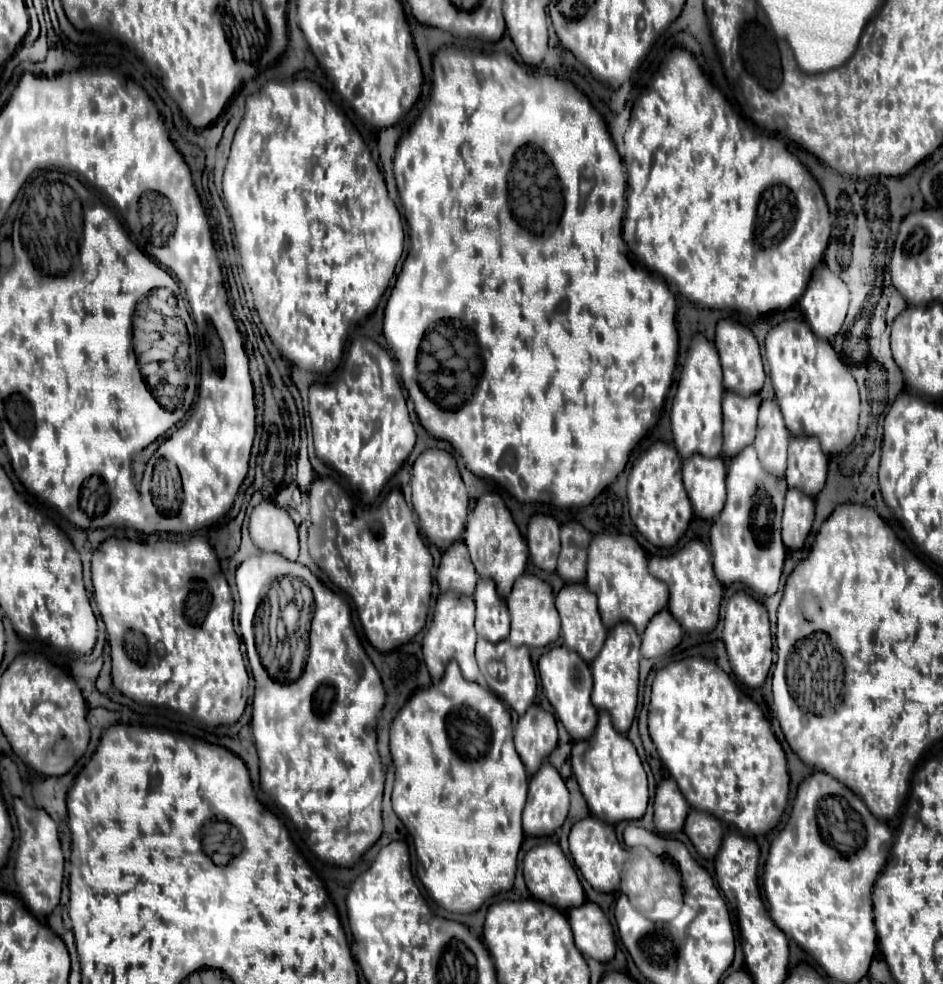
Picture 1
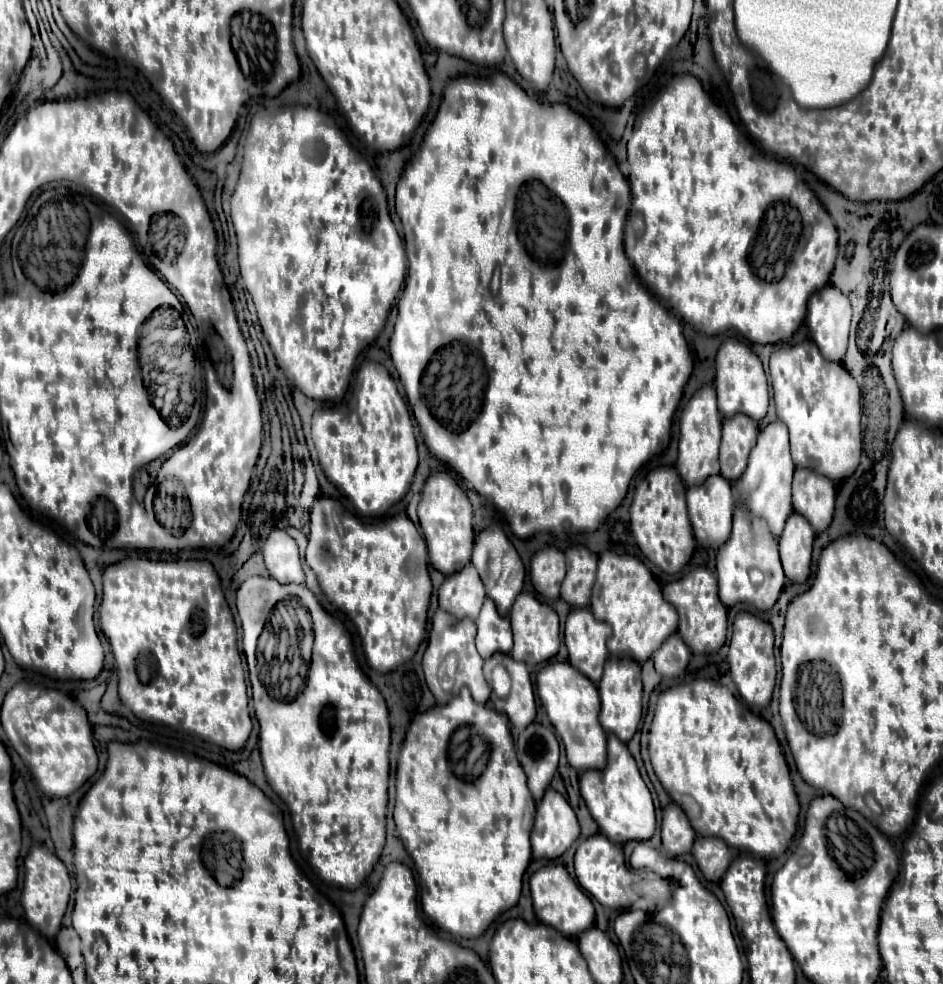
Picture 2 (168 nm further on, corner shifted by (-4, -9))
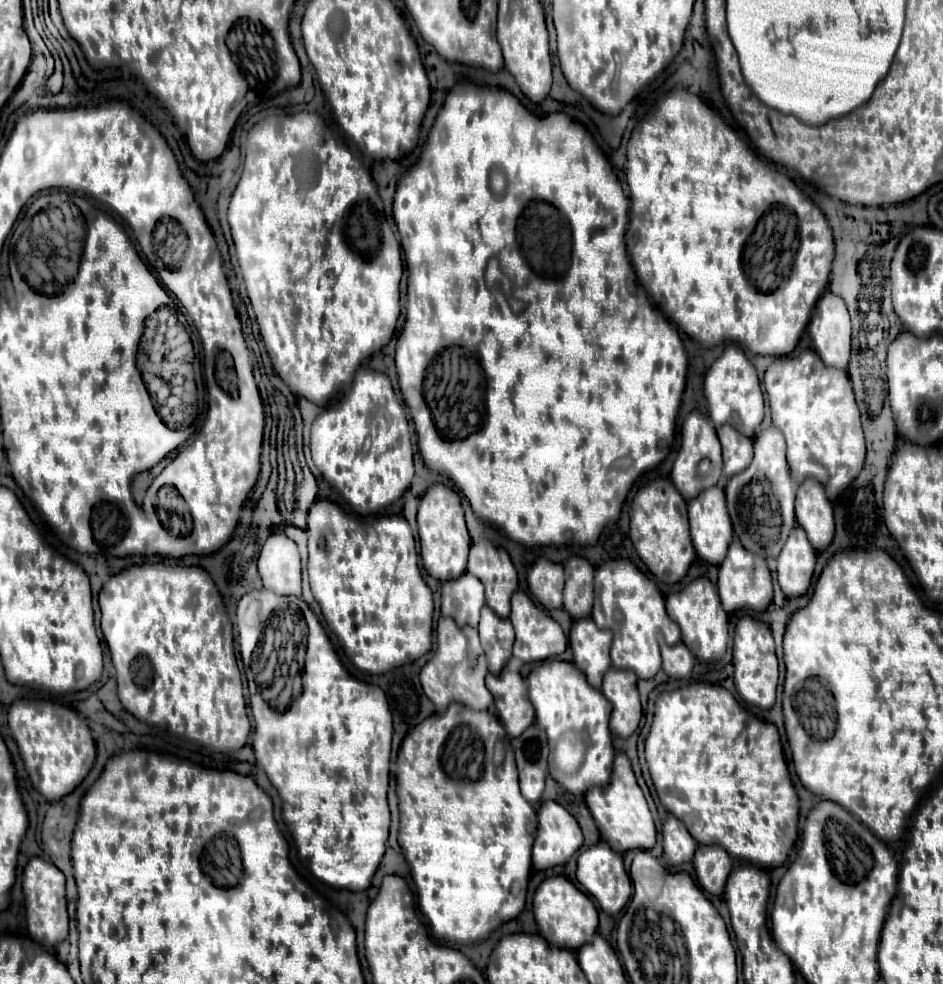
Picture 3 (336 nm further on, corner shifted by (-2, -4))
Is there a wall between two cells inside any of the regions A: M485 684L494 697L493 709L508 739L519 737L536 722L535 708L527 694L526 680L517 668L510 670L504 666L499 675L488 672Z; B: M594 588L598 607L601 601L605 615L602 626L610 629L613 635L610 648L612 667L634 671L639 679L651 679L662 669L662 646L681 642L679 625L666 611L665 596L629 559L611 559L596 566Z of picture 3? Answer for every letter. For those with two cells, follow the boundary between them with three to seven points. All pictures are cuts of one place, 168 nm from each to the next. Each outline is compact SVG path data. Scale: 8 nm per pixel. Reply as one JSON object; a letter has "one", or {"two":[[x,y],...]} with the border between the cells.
{"A":"one","B":"one"}

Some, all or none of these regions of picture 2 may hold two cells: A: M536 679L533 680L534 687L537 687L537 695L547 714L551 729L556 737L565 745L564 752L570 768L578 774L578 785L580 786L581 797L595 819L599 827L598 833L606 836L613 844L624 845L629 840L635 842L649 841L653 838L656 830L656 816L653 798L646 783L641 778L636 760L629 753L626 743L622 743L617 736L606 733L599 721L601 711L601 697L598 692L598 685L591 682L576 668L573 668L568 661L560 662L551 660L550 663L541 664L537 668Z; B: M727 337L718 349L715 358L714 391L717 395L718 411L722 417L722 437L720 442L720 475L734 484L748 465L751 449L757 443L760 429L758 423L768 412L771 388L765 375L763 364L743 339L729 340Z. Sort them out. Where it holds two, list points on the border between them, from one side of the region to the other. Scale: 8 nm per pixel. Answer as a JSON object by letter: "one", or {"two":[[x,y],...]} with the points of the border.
{"A":{"two":[[608,733],[604,768],[600,770],[588,769],[578,774]]},"B":{"two":[[722,419],[731,418],[736,414],[743,414],[757,423]]}}

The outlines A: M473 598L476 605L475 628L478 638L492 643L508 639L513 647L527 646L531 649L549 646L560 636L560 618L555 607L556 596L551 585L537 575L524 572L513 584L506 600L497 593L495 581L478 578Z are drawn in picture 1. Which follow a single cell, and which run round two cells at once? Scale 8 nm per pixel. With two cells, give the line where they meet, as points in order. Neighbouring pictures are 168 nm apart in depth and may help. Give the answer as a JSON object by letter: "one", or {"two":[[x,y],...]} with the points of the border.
{"A":{"two":[[506,600],[505,604],[509,614],[508,638]]}}

